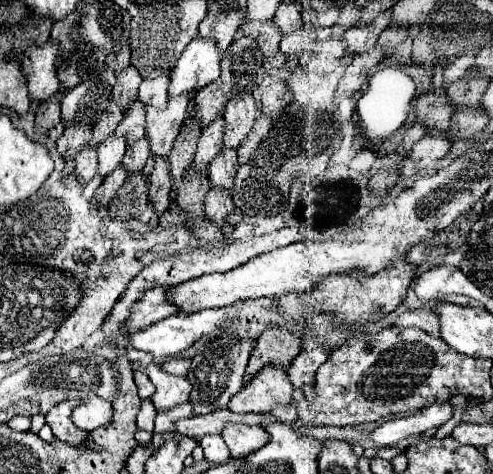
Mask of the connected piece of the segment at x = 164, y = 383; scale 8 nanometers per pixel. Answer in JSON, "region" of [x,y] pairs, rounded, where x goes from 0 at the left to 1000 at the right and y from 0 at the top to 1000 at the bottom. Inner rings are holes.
{"region":[[[308,764],[292,776],[292,785],[304,793],[308,810],[316,814],[316,827],[308,835],[308,848],[316,865],[341,865],[357,852],[369,852],[385,844],[385,802],[377,793],[353,793],[329,776],[329,768]]]}

